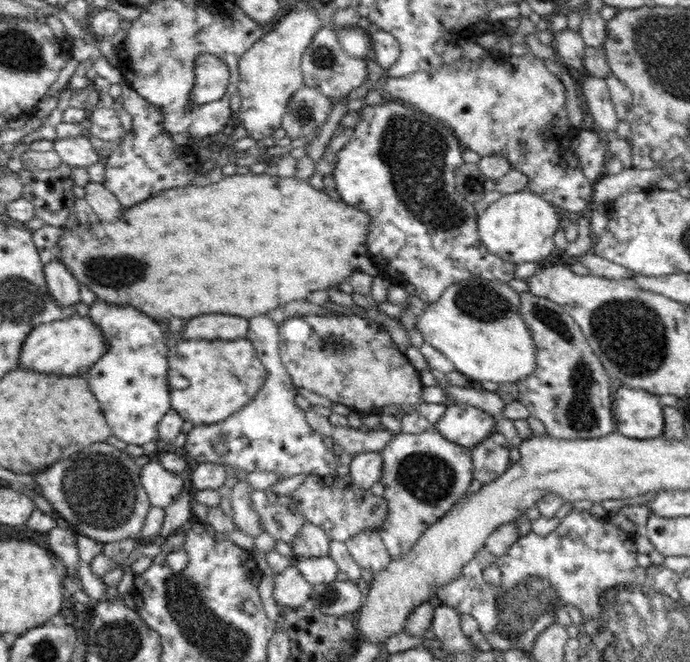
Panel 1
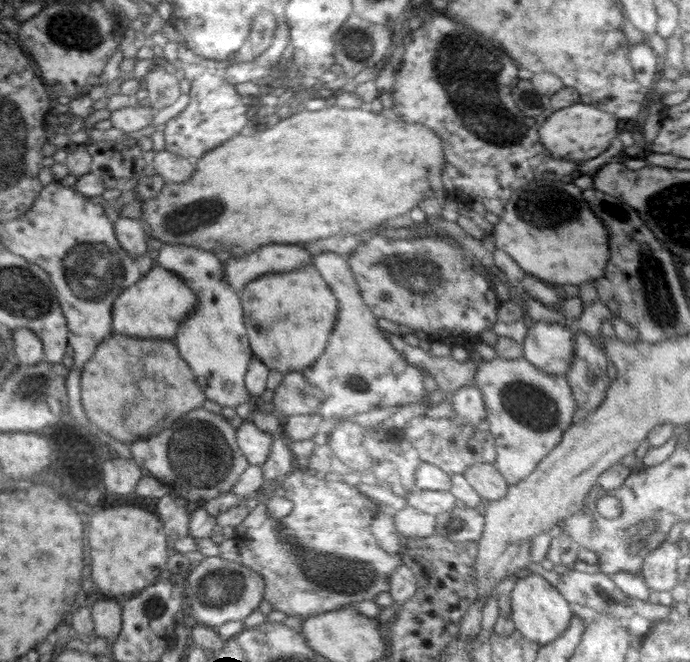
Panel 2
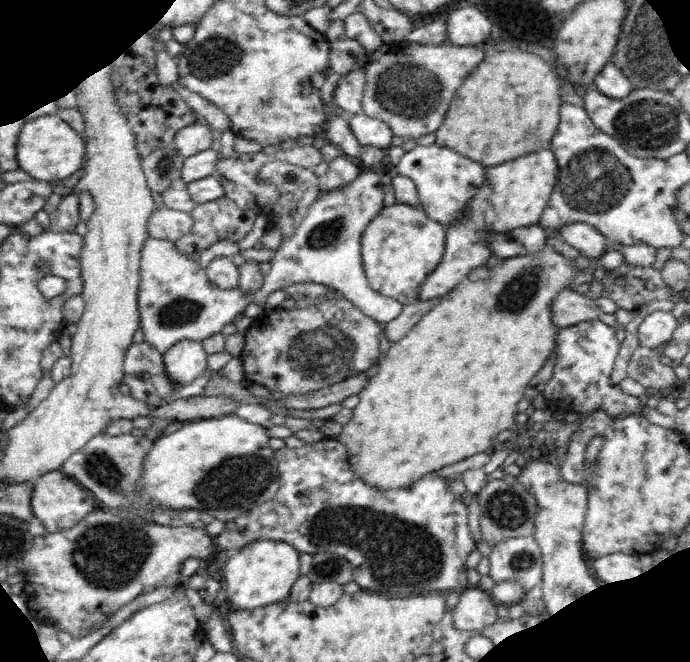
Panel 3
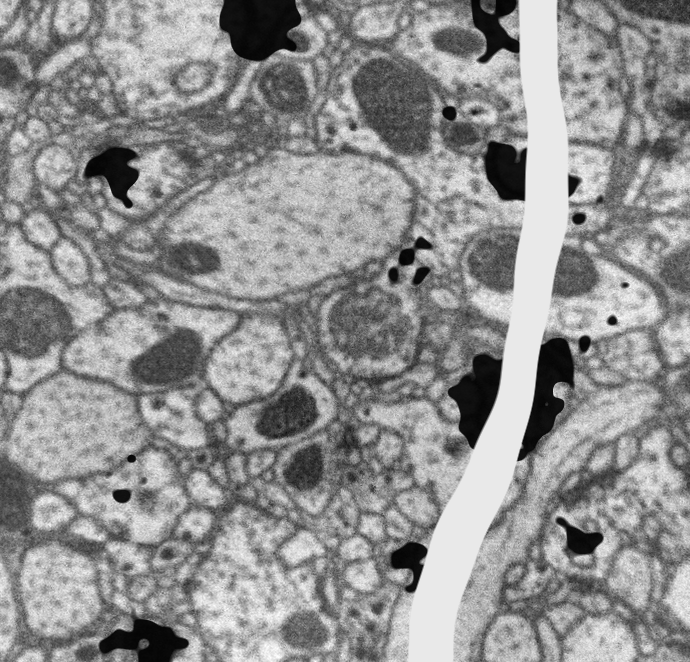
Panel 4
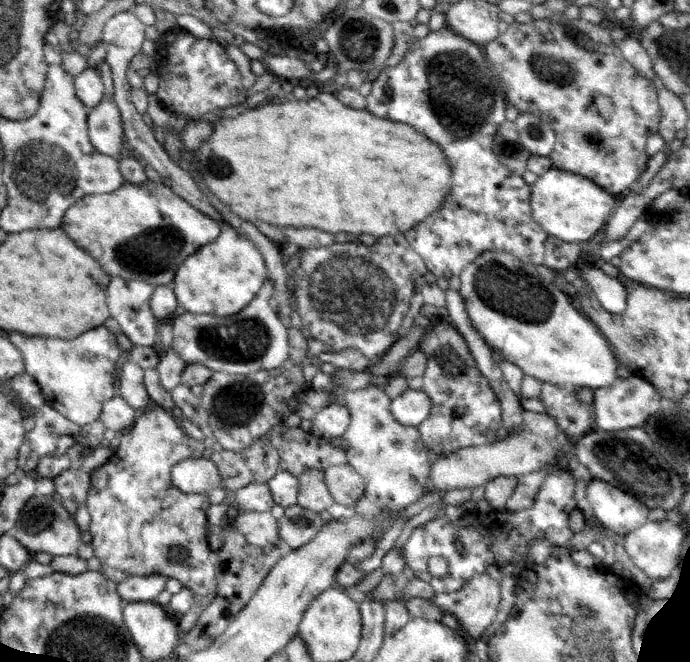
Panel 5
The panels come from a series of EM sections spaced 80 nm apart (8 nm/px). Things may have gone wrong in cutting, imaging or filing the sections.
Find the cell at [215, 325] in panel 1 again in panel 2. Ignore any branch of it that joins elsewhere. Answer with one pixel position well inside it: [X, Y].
[238, 273]

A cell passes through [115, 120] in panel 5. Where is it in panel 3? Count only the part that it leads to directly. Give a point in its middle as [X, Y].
[591, 244]

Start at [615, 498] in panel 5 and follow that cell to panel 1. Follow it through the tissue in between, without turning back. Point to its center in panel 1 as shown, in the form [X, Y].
[677, 503]

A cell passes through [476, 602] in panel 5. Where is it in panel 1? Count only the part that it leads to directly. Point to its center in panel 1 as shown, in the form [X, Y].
[549, 652]

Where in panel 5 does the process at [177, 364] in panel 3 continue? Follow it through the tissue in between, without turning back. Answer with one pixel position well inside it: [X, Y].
[413, 407]

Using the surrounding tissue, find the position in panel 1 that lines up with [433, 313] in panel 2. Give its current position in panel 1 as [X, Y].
[348, 385]

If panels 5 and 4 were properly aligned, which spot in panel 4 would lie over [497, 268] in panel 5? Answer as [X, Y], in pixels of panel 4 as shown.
[495, 248]

